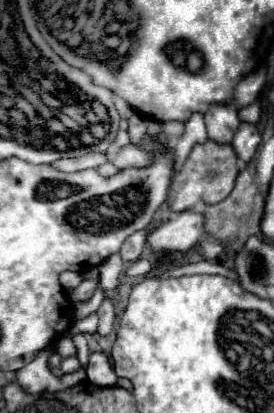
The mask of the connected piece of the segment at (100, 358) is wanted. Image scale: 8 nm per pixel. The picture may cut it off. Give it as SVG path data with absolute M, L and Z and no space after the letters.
M102 352L90 354L86 372L88 372L88 380L90 380L92 384L96 384L96 386L108 386L108 388L116 386L118 376L114 374L114 368L110 366L106 354L102 354Z

